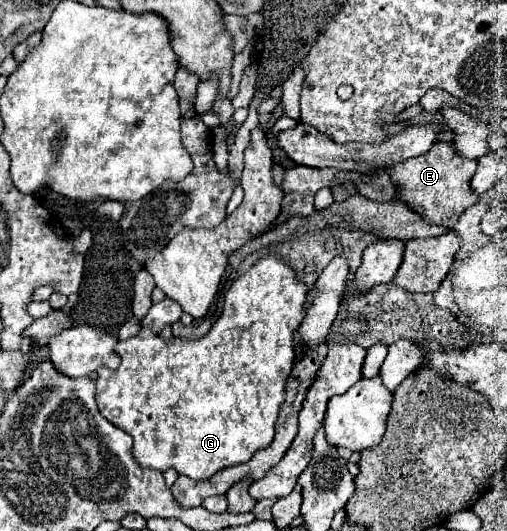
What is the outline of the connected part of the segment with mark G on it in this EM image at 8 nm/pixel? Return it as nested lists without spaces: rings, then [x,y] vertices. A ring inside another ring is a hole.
[[[265,255],[261,257],[245,275],[241,275],[239,279],[235,279],[229,287],[229,291],[225,293],[225,303],[223,303],[223,313],[221,317],[215,321],[215,325],[199,339],[179,339],[173,337],[171,341],[165,341],[161,335],[155,335],[151,329],[141,327],[141,331],[125,341],[119,341],[115,347],[115,353],[121,357],[121,365],[119,369],[111,370],[107,367],[99,367],[97,369],[96,383],[96,403],[99,405],[99,411],[105,415],[107,421],[111,421],[113,425],[117,425],[119,429],[123,429],[125,433],[129,433],[133,437],[133,455],[135,459],[149,469],[157,469],[157,471],[167,471],[169,467],[177,469],[183,475],[189,475],[191,479],[209,479],[211,475],[215,475],[219,469],[223,467],[233,467],[239,463],[247,463],[259,449],[265,449],[271,445],[273,439],[273,427],[277,421],[277,413],[279,407],[283,403],[283,395],[285,395],[285,381],[287,375],[293,367],[295,361],[295,347],[293,347],[293,335],[299,329],[299,323],[303,321],[303,315],[307,311],[307,303],[309,303],[309,289],[307,285],[299,279],[297,271],[293,267],[289,267],[283,257],[279,255]]]

